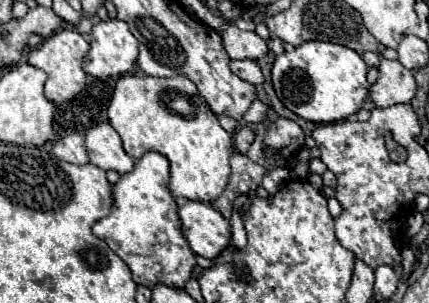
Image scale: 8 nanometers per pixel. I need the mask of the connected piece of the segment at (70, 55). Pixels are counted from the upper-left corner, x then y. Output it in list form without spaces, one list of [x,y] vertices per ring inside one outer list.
[[[62,28],[58,32],[54,32],[52,36],[44,38],[40,46],[32,48],[28,54],[28,62],[40,70],[44,70],[48,74],[48,80],[44,84],[44,94],[50,102],[54,104],[62,104],[70,98],[74,98],[86,84],[86,74],[82,70],[82,58],[86,56],[90,44],[86,42],[86,38],[74,30]]]

